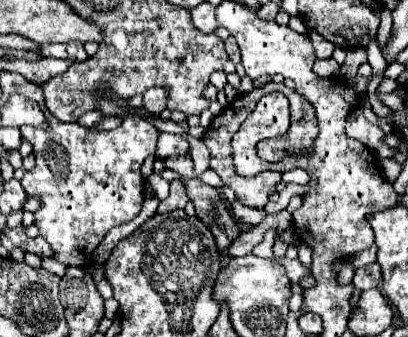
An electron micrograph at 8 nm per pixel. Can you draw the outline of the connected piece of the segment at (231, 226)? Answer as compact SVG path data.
M179 177L179 179L183 179L183 183L187 187L187 197L195 205L197 217L207 227L211 227L213 223L217 227L223 227L223 231L227 231L227 237L231 241L235 241L241 235L241 227L231 217L225 201L221 199L219 189L205 185L197 177Z

